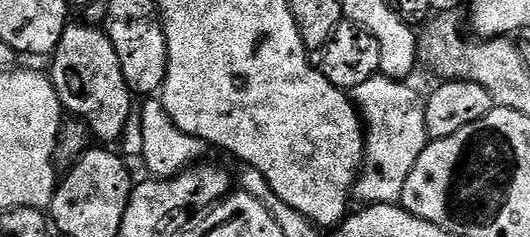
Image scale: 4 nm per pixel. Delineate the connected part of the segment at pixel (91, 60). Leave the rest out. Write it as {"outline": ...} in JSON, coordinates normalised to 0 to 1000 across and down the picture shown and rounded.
{"outline":[[[128,105],[119,127],[115,173],[104,194],[94,253],[92,329],[121,473],[157,502],[174,574],[194,599],[189,608],[217,612],[230,591],[232,549],[251,481],[251,392],[240,367],[221,207],[213,207],[213,173],[200,127],[179,105],[155,110]]]}

